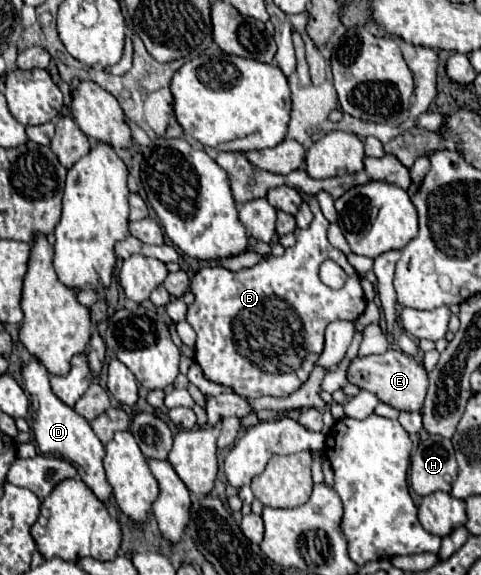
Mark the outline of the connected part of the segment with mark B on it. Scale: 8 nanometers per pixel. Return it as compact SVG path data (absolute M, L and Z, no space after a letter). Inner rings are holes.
M316 197L308 201L314 221L308 229L296 229L296 245L286 249L282 257L270 257L266 261L260 261L258 265L250 269L230 271L222 265L216 267L204 267L194 273L190 291L194 293L194 303L188 305L186 321L196 331L196 351L194 359L200 361L202 373L208 381L214 381L222 387L228 387L236 391L238 395L244 395L248 399L256 399L262 395L276 395L276 397L288 397L294 393L308 377L308 371L314 367L314 361L324 345L324 329L328 323L336 319L344 321L356 321L364 309L366 309L366 297L362 293L362 287L358 283L358 273L354 267L346 261L346 255L336 249L328 241L328 219L322 215L320 205ZM324 259L336 261L348 275L342 289L330 289L318 279L318 267Z

